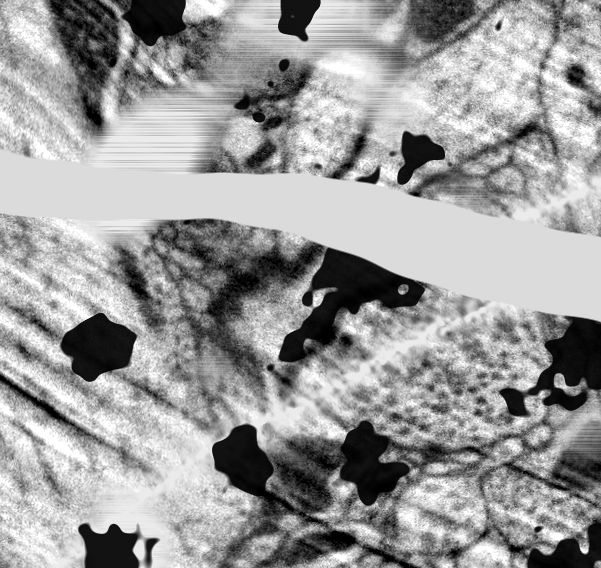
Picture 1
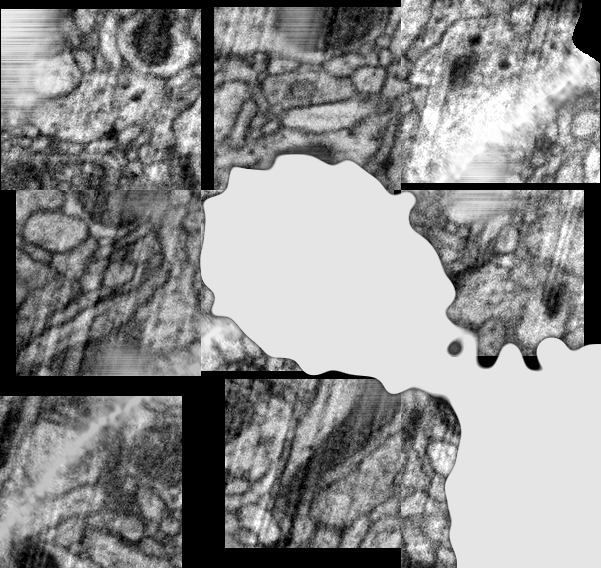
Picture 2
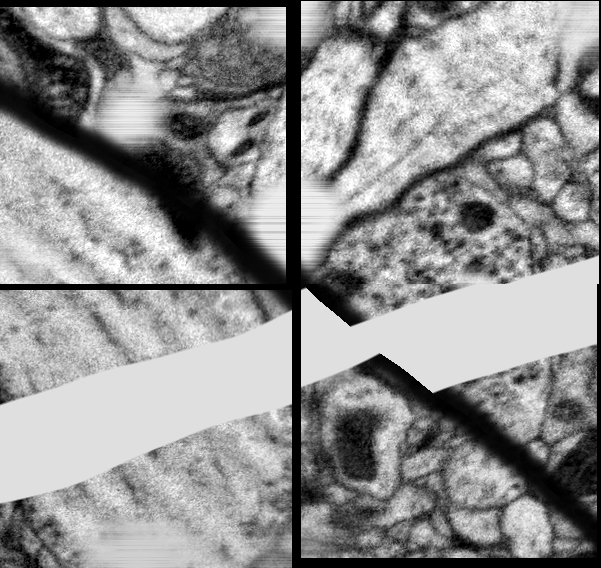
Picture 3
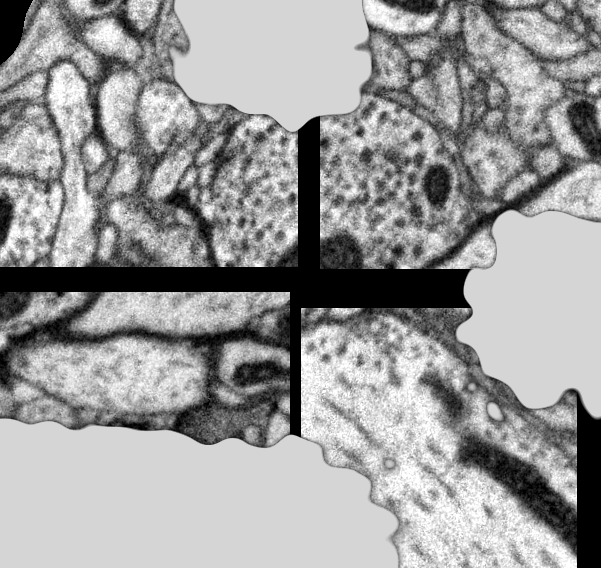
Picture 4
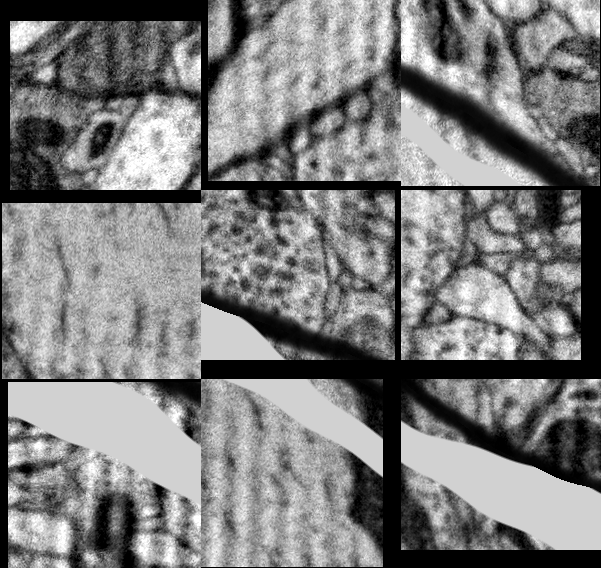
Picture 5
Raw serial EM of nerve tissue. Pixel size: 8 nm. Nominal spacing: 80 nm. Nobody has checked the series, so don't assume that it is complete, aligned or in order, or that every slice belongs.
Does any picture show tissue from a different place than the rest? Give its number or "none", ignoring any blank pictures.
2

